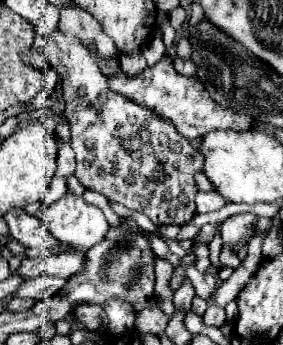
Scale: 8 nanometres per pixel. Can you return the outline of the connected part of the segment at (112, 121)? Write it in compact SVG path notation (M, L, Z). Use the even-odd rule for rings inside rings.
M56 32L46 56L32 46L24 52L24 62L42 72L46 72L50 64L62 80L62 96L68 106L66 118L72 130L72 148L76 152L74 176L84 188L104 194L110 202L146 214L156 226L186 224L196 214L194 196L198 188L194 174L200 172L200 152L196 152L196 148L184 140L172 124L156 120L148 108L138 108L138 104L112 92L108 88L108 78L98 70L96 60L80 40ZM82 122L98 124L92 148L82 140Z

